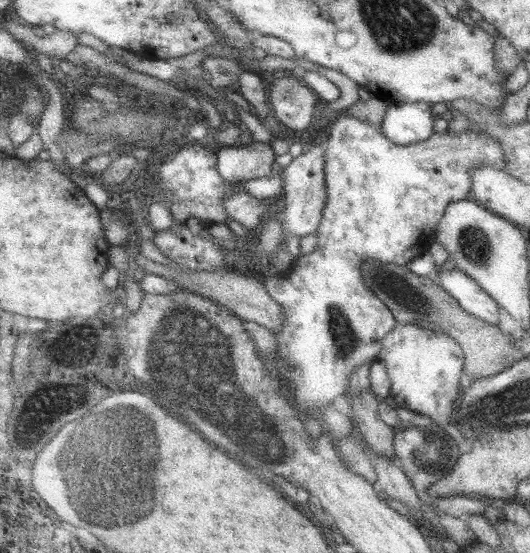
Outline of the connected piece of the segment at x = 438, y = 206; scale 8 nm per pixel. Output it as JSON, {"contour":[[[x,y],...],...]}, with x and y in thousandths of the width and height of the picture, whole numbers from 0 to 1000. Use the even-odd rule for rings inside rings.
{"contour":[[[649,208],[649,212],[630,212],[630,230],[623,233],[623,244],[617,248],[615,269],[615,324],[619,324],[619,365],[615,365],[615,380],[611,380],[611,394],[608,405],[600,412],[600,448],[592,456],[568,461],[557,474],[555,490],[542,503],[526,503],[519,499],[496,499],[498,515],[506,523],[506,530],[525,542],[525,548],[536,553],[542,570],[542,584],[532,597],[517,600],[525,613],[526,642],[517,649],[513,658],[523,664],[523,675],[532,682],[542,703],[547,707],[549,722],[570,741],[572,749],[604,749],[611,747],[613,740],[626,732],[630,722],[638,714],[653,714],[662,694],[664,676],[675,671],[679,660],[702,656],[719,644],[721,617],[749,591],[751,580],[740,566],[734,553],[719,537],[691,515],[687,495],[683,495],[683,476],[691,468],[713,468],[721,476],[743,476],[766,481],[772,472],[783,465],[796,461],[804,454],[806,441],[819,434],[825,418],[826,403],[834,400],[842,380],[855,363],[872,363],[887,360],[891,354],[891,311],[902,302],[909,302],[913,295],[932,298],[932,302],[955,307],[955,275],[943,260],[943,253],[925,250],[925,246],[904,244],[896,237],[879,235],[875,241],[821,241],[809,253],[755,262],[738,255],[723,237],[723,228],[702,226],[698,221],[683,217],[683,213]]]}

